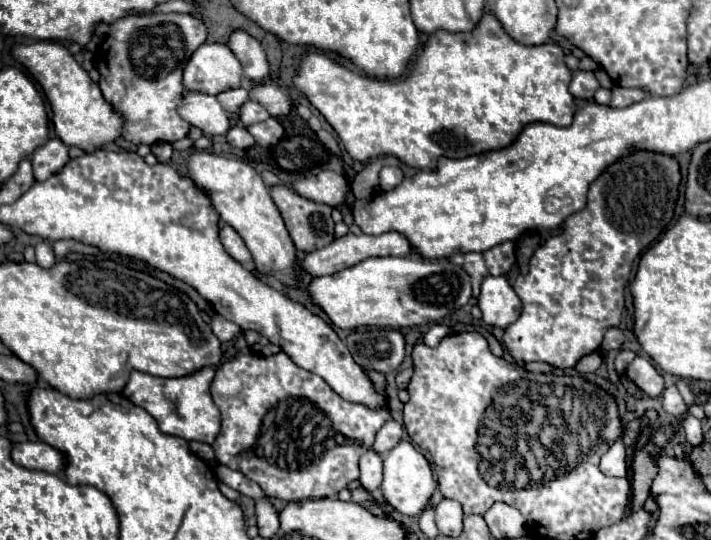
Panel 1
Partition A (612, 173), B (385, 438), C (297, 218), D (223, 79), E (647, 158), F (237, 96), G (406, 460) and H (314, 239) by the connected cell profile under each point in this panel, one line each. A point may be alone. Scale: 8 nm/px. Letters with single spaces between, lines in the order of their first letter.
A E
B
C H
D
F
G

